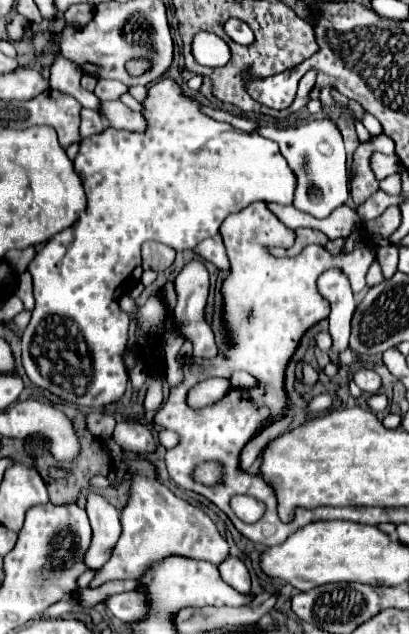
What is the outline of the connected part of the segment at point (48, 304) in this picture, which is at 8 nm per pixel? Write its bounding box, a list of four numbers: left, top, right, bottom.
[20,78,296,408]

